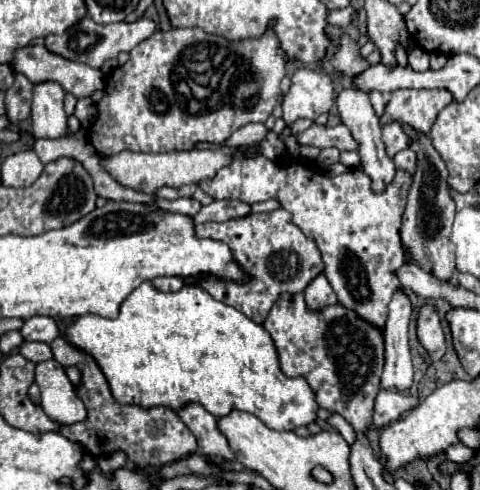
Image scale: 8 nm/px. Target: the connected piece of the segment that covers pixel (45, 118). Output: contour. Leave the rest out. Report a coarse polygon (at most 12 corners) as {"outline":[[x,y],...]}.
{"outline":[[46,81],[34,87],[32,137],[68,133],[64,89]]}

